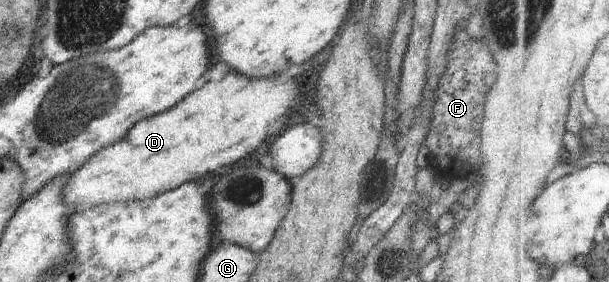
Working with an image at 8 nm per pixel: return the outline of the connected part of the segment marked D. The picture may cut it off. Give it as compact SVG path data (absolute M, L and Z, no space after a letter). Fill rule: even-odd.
M229 71L222 80L206 82L204 88L195 89L169 110L136 122L126 138L94 154L94 158L70 173L66 190L62 190L62 200L76 208L143 201L174 190L194 178L202 178L220 166L238 162L240 158L252 154L268 138L268 124L274 120L284 122L290 116L292 108L298 104L298 96L300 88L298 84L294 86L294 80L278 82L276 75L262 80L246 80L244 76Z

